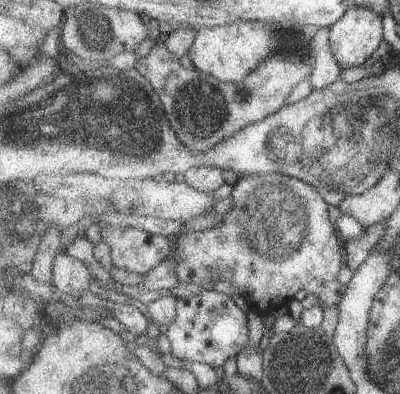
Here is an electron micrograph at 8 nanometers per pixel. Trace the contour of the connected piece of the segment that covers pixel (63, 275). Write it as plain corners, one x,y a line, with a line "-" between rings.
62,252
55,261
55,285
61,293
68,293
76,298
80,293
89,290
92,285
93,273
89,265
73,255

